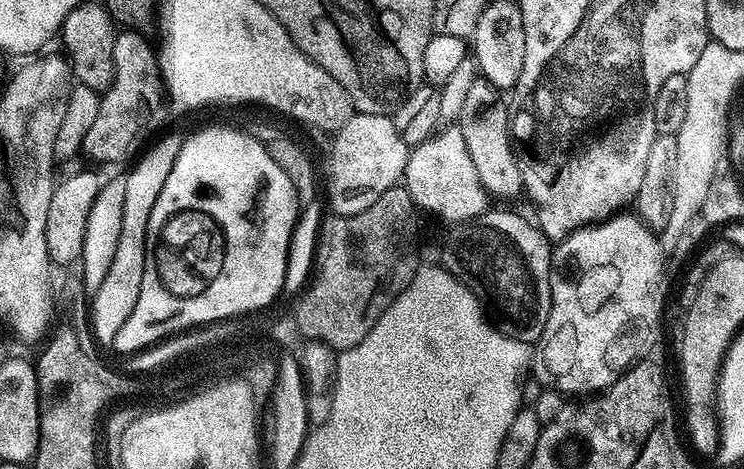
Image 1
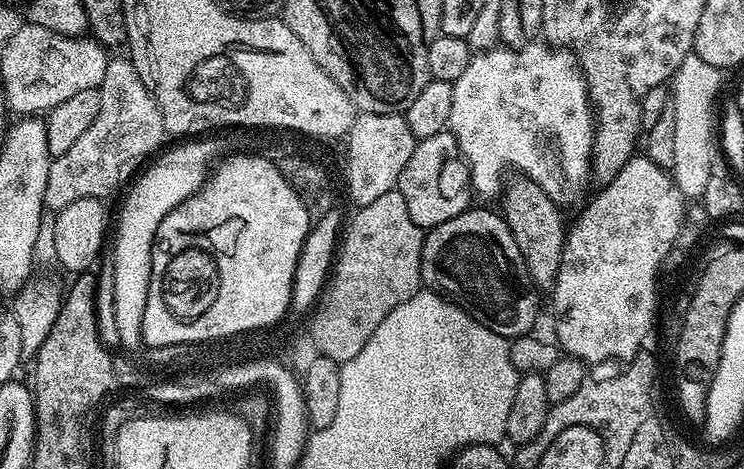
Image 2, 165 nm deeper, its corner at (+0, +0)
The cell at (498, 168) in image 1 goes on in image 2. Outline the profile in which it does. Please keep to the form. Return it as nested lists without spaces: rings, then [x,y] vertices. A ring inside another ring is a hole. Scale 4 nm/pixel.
[[[516,178],[509,188],[507,185],[502,192],[503,200],[504,221],[508,224],[510,234],[514,234],[514,242],[518,242],[518,250],[522,254],[532,283],[540,290],[551,289],[556,283],[566,239],[566,220],[564,224],[564,216],[559,208],[561,205],[553,197],[546,195],[534,181],[527,178]]]

